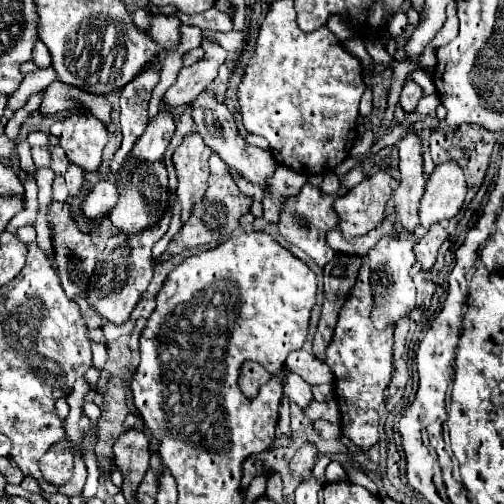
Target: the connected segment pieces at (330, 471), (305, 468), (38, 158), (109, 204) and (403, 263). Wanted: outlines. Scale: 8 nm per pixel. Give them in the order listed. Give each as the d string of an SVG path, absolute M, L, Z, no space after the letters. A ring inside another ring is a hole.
M330 461L330 465L326 467L326 481L330 481L330 483L348 481L348 473L338 461Z
M304 443L304 445L296 451L296 455L294 455L292 463L290 463L290 473L292 473L294 477L300 477L300 479L312 477L312 467L314 467L316 459L318 459L318 449L316 449L316 445L314 445L314 443Z
M32 147L32 159L36 167L50 167L50 147Z
M100 181L94 185L90 195L84 199L84 215L94 219L106 213L106 209L112 209L118 203L118 189L114 181Z
M396 225L400 237L382 237L376 247L372 247L366 255L366 263L370 265L370 283L374 293L374 309L372 309L372 323L376 329L392 329L398 325L402 317L408 317L416 309L416 287L410 277L410 269L416 261L414 257L414 235L406 233L400 225Z

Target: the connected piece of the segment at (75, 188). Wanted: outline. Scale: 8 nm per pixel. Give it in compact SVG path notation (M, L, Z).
M70 165L68 171L64 173L64 179L66 179L66 185L70 189L70 195L76 197L80 193L82 183L84 183L84 171L80 167L76 167L76 165Z

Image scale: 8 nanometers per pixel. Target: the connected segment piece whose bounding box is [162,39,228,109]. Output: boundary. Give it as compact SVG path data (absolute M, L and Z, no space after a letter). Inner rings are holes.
M204 39L202 49L206 51L204 59L200 59L192 67L182 67L176 83L164 93L162 101L166 103L166 107L176 109L180 105L192 103L194 97L198 97L198 93L202 93L210 85L210 81L214 81L214 77L218 75L218 67L228 57L226 49L222 49L212 39Z

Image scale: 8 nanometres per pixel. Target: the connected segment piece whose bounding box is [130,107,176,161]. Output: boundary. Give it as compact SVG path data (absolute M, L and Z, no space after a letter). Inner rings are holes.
M162 107L162 111L158 111L158 115L152 117L142 136L137 139L134 149L130 151L130 159L146 159L146 161L162 159L174 135L174 129L176 121L172 111Z

